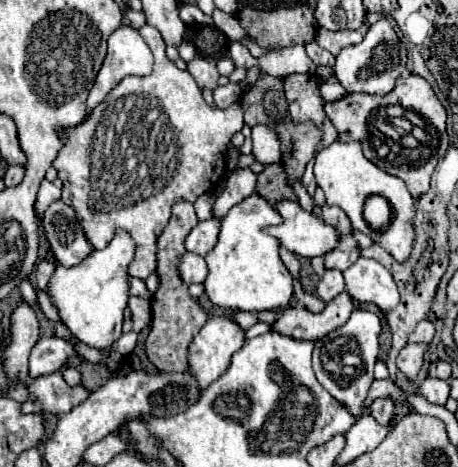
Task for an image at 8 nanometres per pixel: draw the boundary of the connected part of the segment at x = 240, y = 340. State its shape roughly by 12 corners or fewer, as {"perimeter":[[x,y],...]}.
{"perimeter":[[211,316],[189,346],[189,370],[207,388],[245,344],[231,316]]}

